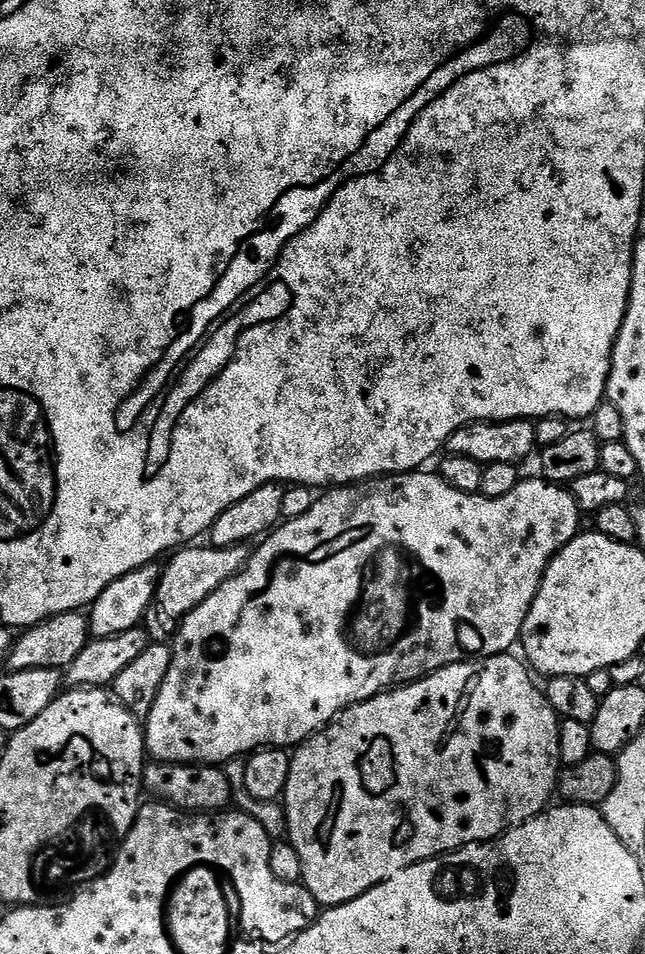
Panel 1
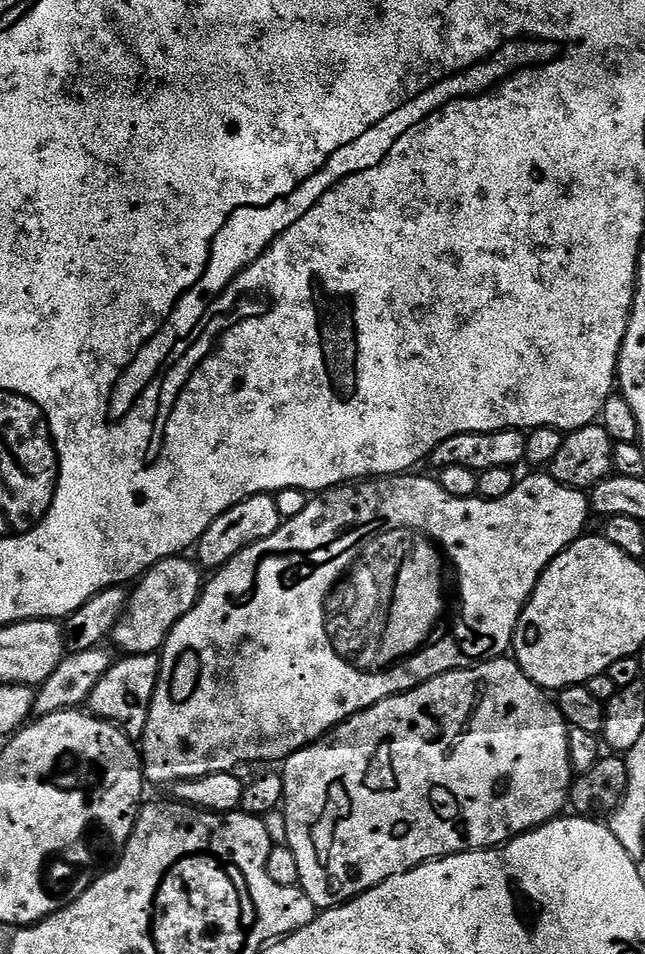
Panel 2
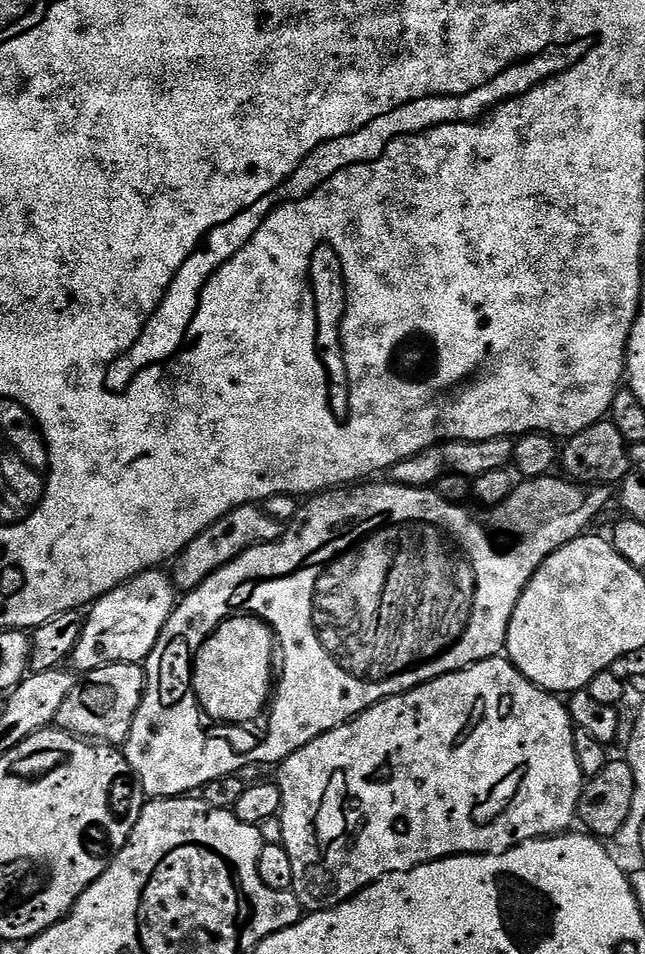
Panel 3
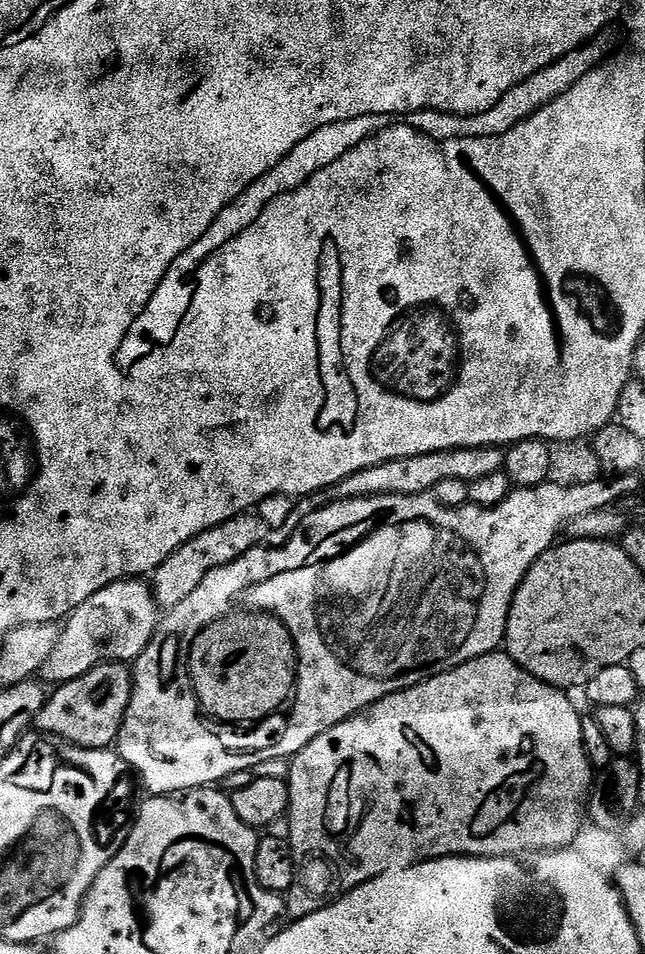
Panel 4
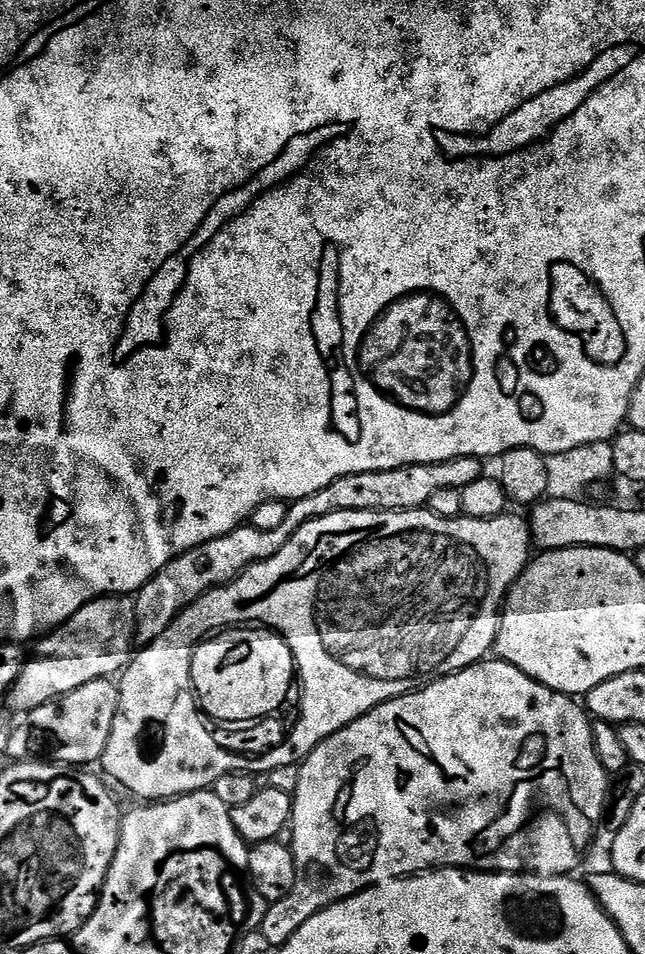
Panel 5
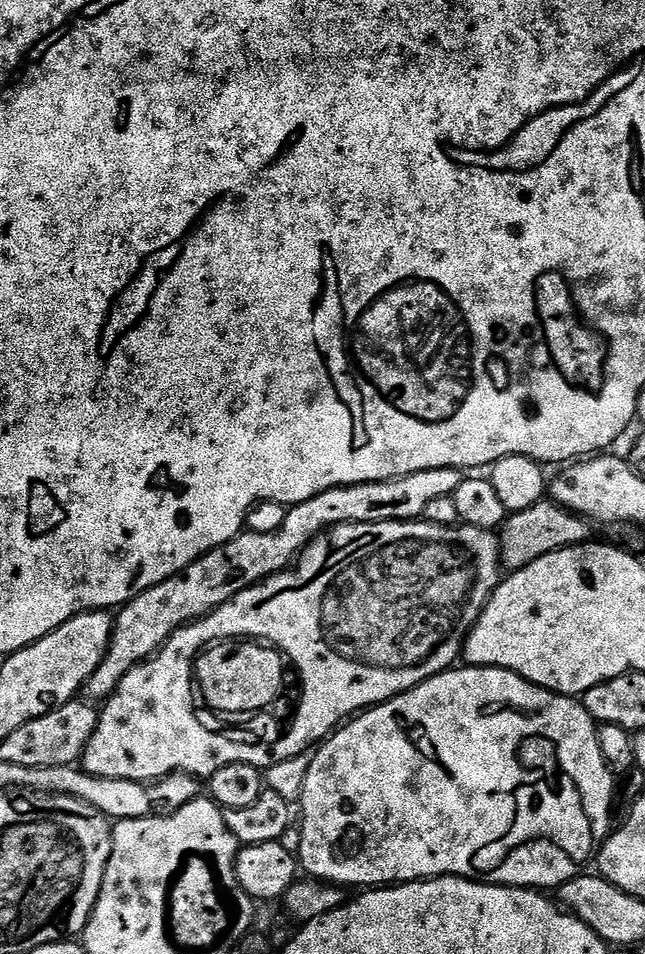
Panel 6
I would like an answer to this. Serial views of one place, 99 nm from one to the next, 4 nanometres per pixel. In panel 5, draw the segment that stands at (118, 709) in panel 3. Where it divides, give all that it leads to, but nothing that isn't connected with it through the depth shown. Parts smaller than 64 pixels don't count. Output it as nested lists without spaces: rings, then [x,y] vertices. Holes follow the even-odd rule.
[[[111,679],[86,682],[86,686],[78,686],[70,694],[52,700],[49,704],[38,706],[38,710],[27,713],[21,724],[17,723],[10,734],[7,759],[12,762],[43,758],[65,766],[92,766],[99,761],[106,750],[106,742],[110,742],[110,730],[114,726],[114,714],[118,714],[120,701],[119,687]]]

